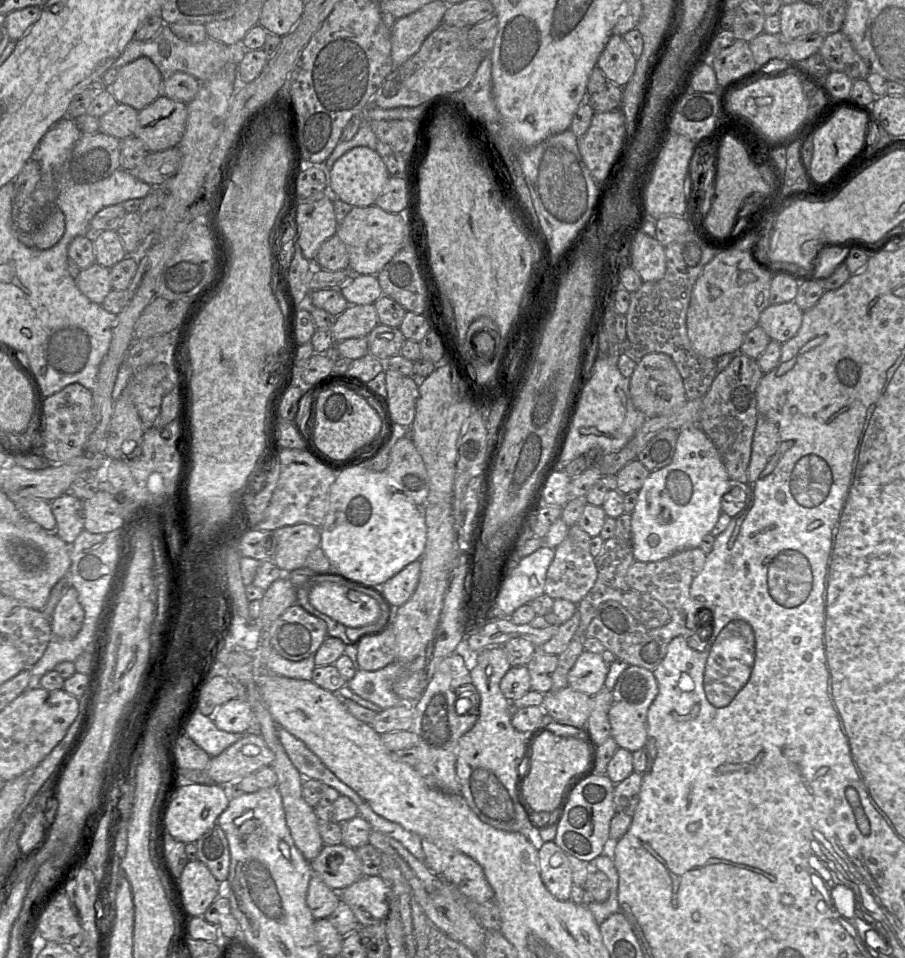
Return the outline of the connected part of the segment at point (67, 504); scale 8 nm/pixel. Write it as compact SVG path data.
M65 493L50 502L56 520L56 534L66 544L72 545L84 529L83 500Z

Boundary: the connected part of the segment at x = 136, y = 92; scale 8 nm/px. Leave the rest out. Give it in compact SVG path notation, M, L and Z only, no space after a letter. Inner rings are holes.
M141 56L118 69L111 92L118 103L141 110L162 93L163 77L153 61Z

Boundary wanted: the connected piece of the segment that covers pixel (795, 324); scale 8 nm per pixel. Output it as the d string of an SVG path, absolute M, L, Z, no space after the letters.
M794 301L768 306L760 315L760 326L769 338L785 343L798 332L804 312Z

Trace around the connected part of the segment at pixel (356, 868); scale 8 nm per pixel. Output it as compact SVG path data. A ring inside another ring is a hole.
M343 844L324 845L319 855L310 862L310 866L313 874L337 892L364 876L355 849Z

